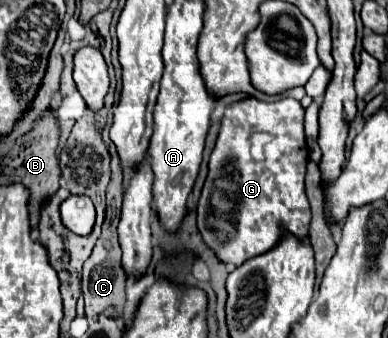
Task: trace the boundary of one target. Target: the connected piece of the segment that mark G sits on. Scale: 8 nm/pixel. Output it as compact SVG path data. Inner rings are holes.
M255 97L243 99L225 111L217 145L209 159L209 175L205 179L201 199L197 205L197 227L205 245L215 253L221 263L239 267L255 255L271 251L283 237L285 231L297 239L305 239L311 223L311 207L305 195L305 173L307 173L307 141L303 133L303 107L295 99L281 99L273 103L259 101ZM265 131L273 135L273 155L265 161L253 161L251 157L251 133Z

